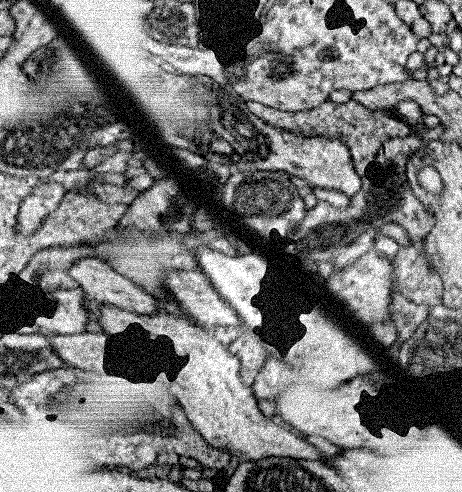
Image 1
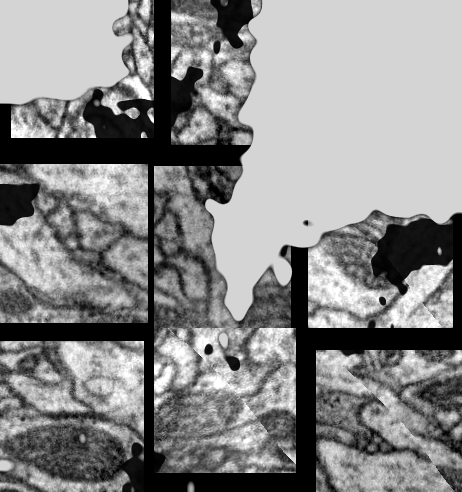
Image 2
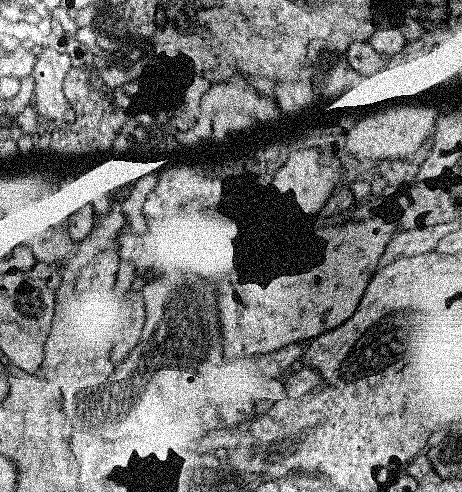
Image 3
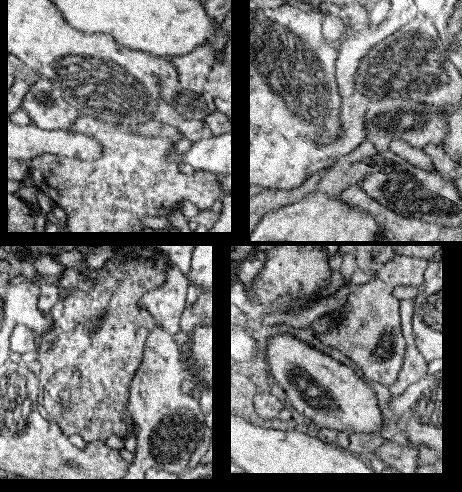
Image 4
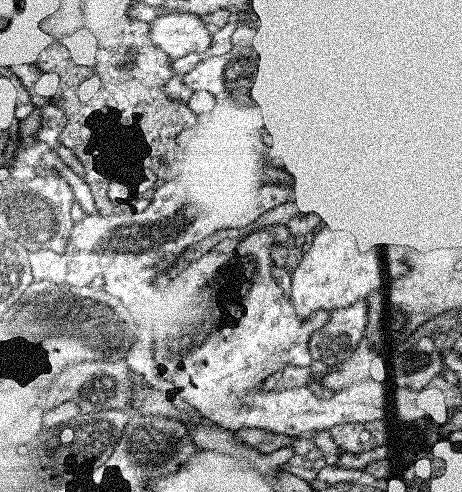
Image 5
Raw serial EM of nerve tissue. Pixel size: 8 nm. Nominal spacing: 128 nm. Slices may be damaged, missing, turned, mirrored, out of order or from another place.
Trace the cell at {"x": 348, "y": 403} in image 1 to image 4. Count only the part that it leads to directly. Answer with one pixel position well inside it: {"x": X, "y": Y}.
{"x": 285, "y": 141}

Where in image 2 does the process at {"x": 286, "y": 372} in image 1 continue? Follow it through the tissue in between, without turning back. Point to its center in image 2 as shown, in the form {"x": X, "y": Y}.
{"x": 93, "y": 234}

